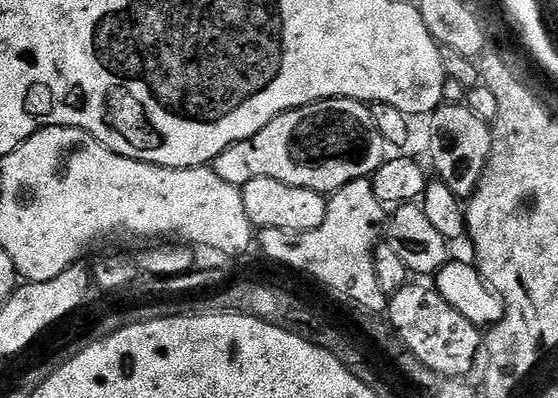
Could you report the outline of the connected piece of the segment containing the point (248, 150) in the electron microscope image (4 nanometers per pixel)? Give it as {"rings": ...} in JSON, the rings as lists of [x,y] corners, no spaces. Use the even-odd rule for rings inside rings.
{"rings":[[[317,100],[315,104],[306,104],[302,108],[293,108],[291,112],[280,114],[264,130],[236,142],[224,150],[213,161],[214,171],[229,184],[244,185],[252,178],[276,178],[276,182],[288,182],[288,186],[300,186],[304,190],[316,190],[323,194],[332,194],[353,180],[373,177],[379,167],[388,159],[388,145],[384,134],[376,126],[373,111],[361,100]]]}

